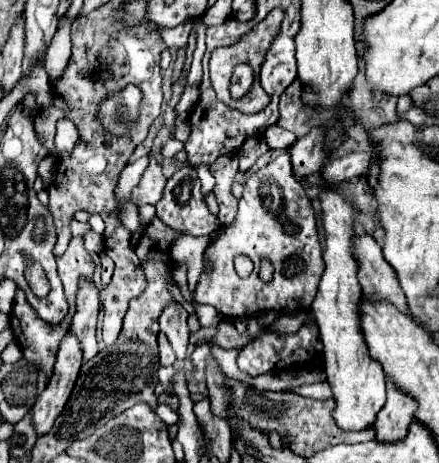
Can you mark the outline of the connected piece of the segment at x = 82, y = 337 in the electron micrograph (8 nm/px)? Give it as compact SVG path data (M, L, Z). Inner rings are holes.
M81 283L77 293L77 313L71 323L71 333L81 341L83 361L89 361L97 355L97 339L95 339L95 323L99 315L99 291L95 283Z

